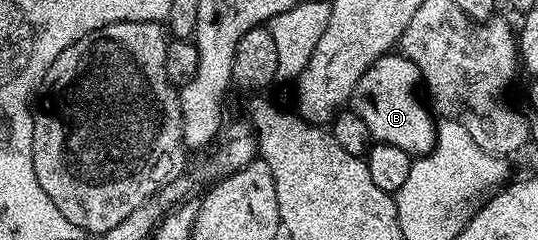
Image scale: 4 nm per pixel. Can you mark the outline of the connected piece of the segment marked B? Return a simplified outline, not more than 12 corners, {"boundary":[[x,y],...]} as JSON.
{"boundary":[[407,55],[379,57],[352,110],[374,140],[412,157],[438,140]]}

